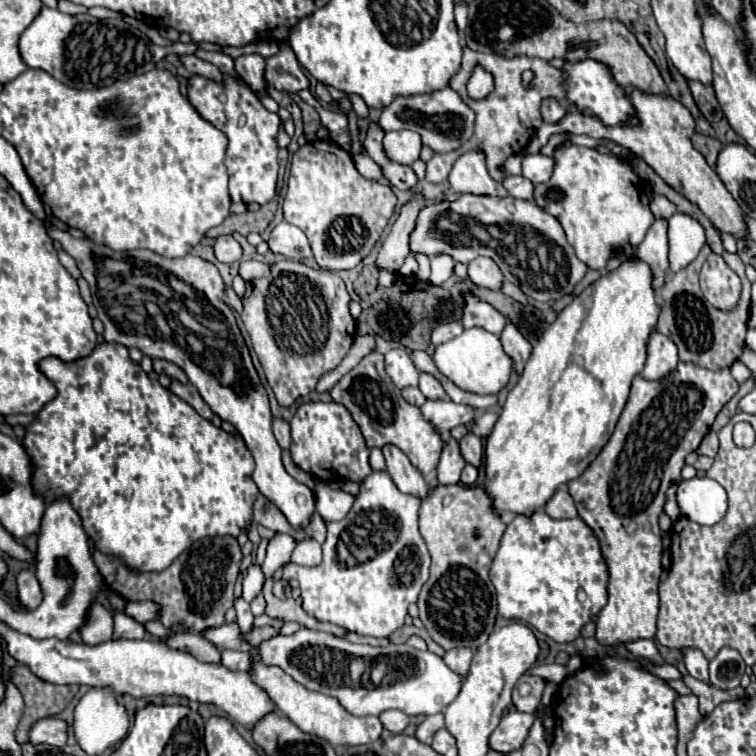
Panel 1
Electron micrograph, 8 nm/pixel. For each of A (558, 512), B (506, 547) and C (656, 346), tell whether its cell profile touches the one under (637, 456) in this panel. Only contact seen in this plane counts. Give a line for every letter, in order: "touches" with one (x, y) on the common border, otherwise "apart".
A: touches (572, 499)
B: touches (602, 558)
C: touches (659, 378)

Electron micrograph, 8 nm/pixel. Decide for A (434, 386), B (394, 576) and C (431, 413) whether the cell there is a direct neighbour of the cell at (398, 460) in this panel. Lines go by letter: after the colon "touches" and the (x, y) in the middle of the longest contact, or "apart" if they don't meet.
A: apart
B: touches (398, 488)
C: apart

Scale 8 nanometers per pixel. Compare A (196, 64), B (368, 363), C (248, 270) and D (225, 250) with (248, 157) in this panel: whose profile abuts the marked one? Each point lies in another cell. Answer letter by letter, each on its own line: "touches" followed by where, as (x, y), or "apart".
A: touches (210, 79)
B: apart
C: apart
D: apart

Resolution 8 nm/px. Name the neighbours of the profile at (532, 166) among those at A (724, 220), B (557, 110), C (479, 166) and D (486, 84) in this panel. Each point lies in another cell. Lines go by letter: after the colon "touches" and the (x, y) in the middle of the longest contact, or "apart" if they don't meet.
A: touches (531, 153)
B: apart
C: apart
D: apart

